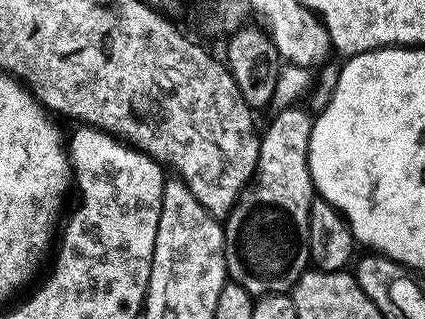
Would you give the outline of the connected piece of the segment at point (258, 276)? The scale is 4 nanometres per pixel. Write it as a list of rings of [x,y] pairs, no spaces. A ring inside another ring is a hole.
[[[292,107],[290,109],[278,110],[271,121],[271,126],[261,133],[259,142],[259,158],[255,164],[255,174],[248,181],[247,185],[239,192],[238,199],[235,200],[235,206],[231,212],[227,214],[222,222],[223,227],[223,254],[225,255],[225,267],[227,268],[227,276],[230,280],[237,282],[241,287],[245,287],[245,291],[249,291],[251,296],[258,299],[268,295],[287,295],[295,288],[295,285],[301,279],[303,273],[308,272],[311,265],[311,252],[309,251],[309,215],[311,214],[311,203],[316,200],[317,194],[315,184],[311,181],[311,168],[307,162],[307,148],[309,147],[309,139],[311,138],[311,127],[313,124],[312,114],[307,114],[300,107]]]

